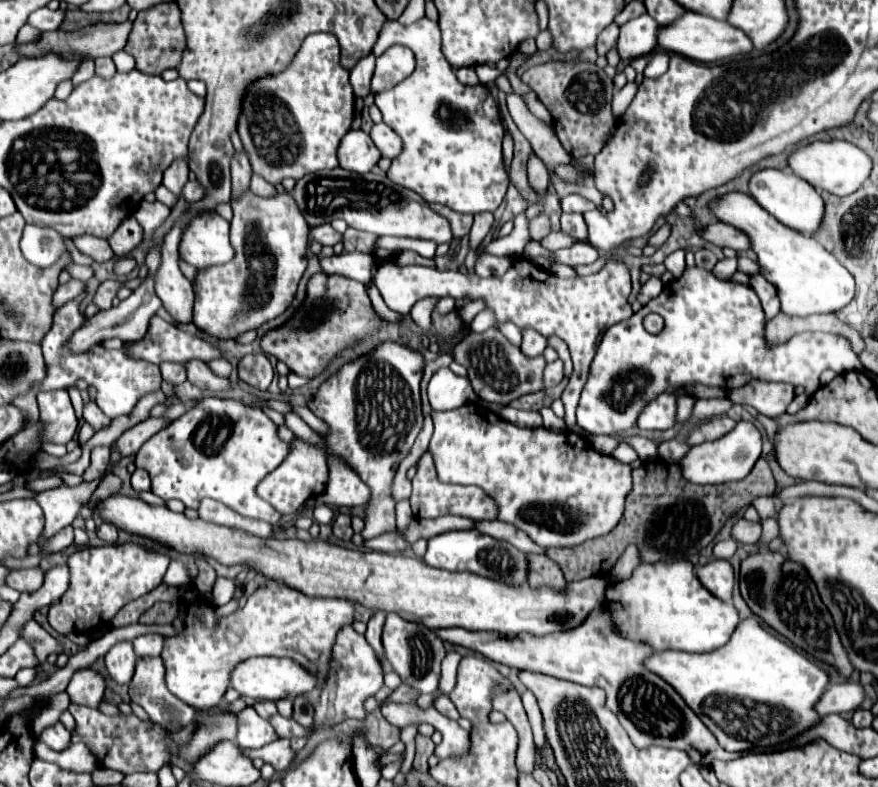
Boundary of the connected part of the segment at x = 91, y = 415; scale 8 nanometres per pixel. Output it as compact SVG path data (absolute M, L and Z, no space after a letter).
M87 403L87 405L85 405L83 419L91 423L93 431L99 431L99 429L103 429L103 427L111 425L111 419L109 419L109 417L105 417L105 415L101 413L101 409L99 409L95 403Z

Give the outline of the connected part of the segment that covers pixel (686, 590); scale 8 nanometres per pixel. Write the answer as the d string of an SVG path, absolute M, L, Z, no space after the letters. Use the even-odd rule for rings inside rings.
M685 559L641 563L629 579L607 587L605 605L609 605L609 613L613 613L613 625L621 629L621 637L631 637L631 641L645 641L655 651L713 651L727 643L739 623L737 609L713 597L699 583L691 561Z

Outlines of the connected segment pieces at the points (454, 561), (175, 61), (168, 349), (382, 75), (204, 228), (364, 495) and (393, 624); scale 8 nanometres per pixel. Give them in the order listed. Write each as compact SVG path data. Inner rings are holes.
M473 529L473 531L447 531L447 533L431 537L423 561L435 569L477 573L481 577L505 581L507 585L527 585L527 575L529 575L529 561L527 561L525 553L521 553L517 547L509 545L507 541L477 533L477 529Z
M175 3L155 5L147 11L139 11L125 51L135 57L137 69L147 75L161 75L165 69L177 67L181 63L181 53L185 49L185 31L181 25L181 11Z
M153 315L153 321L149 321L149 329L141 341L125 343L125 347L133 359L153 365L161 365L163 361L183 363L189 359L211 361L221 357L215 345L185 333L175 323L169 323L159 315Z
M403 45L389 47L383 55L377 57L377 65L371 81L371 93L367 95L367 99L373 99L377 93L401 83L405 77L413 73L413 69L415 69L415 55L411 49Z
M199 213L181 235L179 255L197 269L223 265L233 259L229 223L217 213Z
M333 459L329 485L325 493L319 495L319 501L327 505L337 505L337 507L365 505L369 501L369 489L353 469L343 465L339 459Z
M389 613L383 627L383 647L385 647L385 659L389 661L391 669L401 677L405 685L417 689L419 693L437 691L445 647L443 641L429 627L403 621L397 613Z

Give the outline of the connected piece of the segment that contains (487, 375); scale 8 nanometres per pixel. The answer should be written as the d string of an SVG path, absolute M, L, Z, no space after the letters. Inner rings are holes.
M487 329L483 333L469 331L455 347L453 347L453 359L467 369L467 377L471 381L473 391L491 403L509 405L513 399L519 399L521 395L535 393L543 389L543 369L545 369L545 357L527 357L521 353L517 345L513 345L499 329Z

